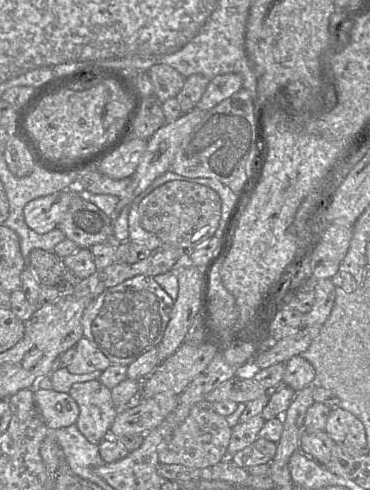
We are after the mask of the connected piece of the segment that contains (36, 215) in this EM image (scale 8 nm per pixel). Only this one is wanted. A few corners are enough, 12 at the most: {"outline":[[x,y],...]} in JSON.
{"outline":[[62,190],[28,202],[27,226],[38,234],[58,226],[72,200]]}

